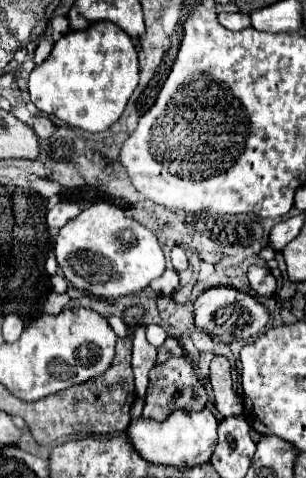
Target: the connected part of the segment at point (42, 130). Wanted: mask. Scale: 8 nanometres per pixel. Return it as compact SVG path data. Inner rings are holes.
M36 117L36 119L34 119L34 133L36 133L38 137L48 139L48 137L54 135L54 131L56 131L56 125L54 125L48 117Z

